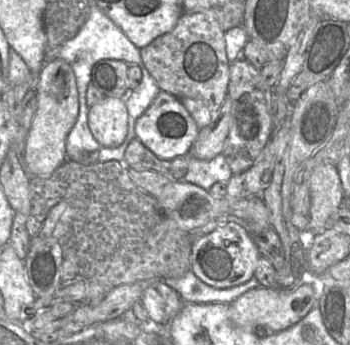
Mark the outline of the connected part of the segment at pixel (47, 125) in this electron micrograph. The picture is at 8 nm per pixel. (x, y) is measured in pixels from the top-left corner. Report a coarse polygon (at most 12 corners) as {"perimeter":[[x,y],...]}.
{"perimeter":[[46,62],[25,139],[30,176],[49,178],[66,160],[78,112],[71,66]]}

